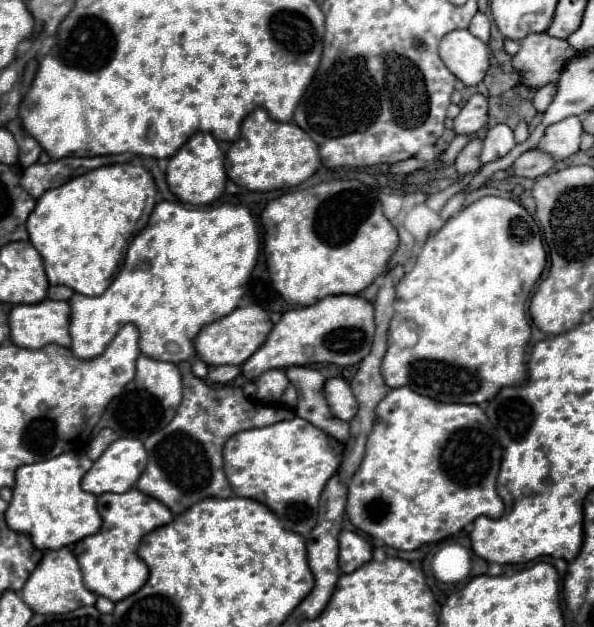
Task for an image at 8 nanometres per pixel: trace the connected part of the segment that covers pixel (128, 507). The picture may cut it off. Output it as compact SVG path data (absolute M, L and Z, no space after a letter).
M136 488L124 494L100 494L98 512L102 516L102 528L94 536L80 540L74 546L74 556L80 564L84 586L96 596L120 602L140 590L140 586L144 586L144 582L148 580L148 566L144 566L144 562L140 562L140 556L136 554L140 540L144 538L144 534L172 522L172 514L162 502L144 496Z

